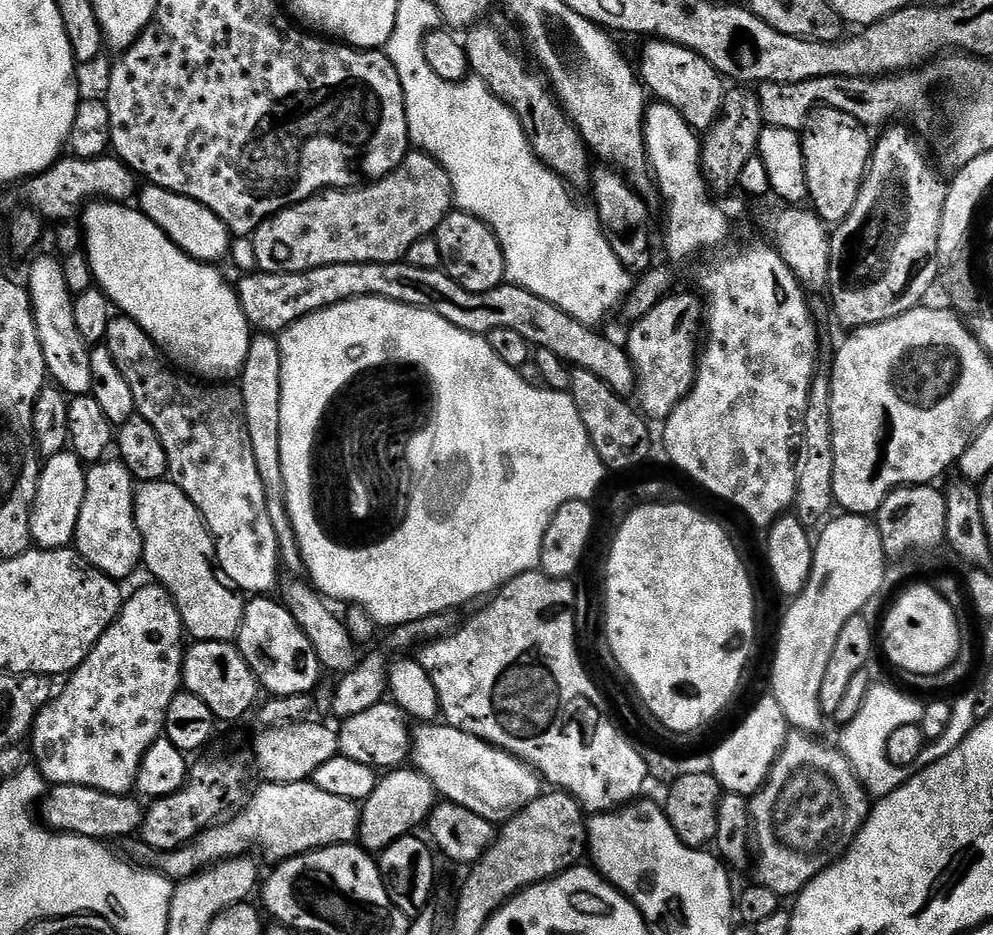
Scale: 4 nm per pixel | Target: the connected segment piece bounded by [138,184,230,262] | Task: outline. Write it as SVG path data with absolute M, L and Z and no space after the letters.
M148 184L139 189L139 200L139 211L148 216L150 222L158 225L193 260L220 262L216 260L222 259L223 256L225 259L229 255L230 233L228 227L206 206L194 202L194 198L183 196L182 194L174 194L170 190L159 188L156 184Z

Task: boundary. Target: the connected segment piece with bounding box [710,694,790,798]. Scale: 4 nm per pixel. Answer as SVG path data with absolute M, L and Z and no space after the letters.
M771 694L764 697L748 712L748 717L717 746L710 756L710 771L725 793L733 792L751 798L768 780L770 770L788 740L790 725L782 706Z

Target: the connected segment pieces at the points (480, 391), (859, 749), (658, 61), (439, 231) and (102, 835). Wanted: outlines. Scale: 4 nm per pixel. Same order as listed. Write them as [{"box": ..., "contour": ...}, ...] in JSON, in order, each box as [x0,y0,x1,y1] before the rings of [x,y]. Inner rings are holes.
[{"box":[279,296,606,630],"contour":[[[367,296],[361,300],[347,300],[341,304],[335,304],[329,308],[318,310],[314,314],[310,314],[306,318],[302,318],[298,322],[294,322],[286,329],[285,332],[279,333],[280,349],[282,350],[282,430],[280,431],[280,442],[282,444],[282,478],[284,479],[284,498],[288,513],[290,514],[290,522],[294,534],[298,538],[298,546],[300,553],[304,559],[306,576],[314,585],[317,592],[329,601],[345,600],[345,605],[364,608],[366,614],[370,614],[370,618],[374,618],[377,626],[386,626],[385,629],[391,630],[405,624],[406,622],[414,622],[418,618],[426,618],[433,616],[439,612],[451,613],[452,608],[460,608],[463,604],[468,604],[471,600],[476,600],[479,596],[488,598],[497,590],[510,583],[514,578],[518,578],[524,572],[533,571],[539,565],[540,555],[542,554],[542,538],[546,534],[546,530],[552,521],[552,515],[558,511],[566,502],[574,502],[575,500],[591,501],[592,495],[600,488],[600,483],[604,480],[606,469],[603,462],[598,458],[598,454],[594,450],[594,446],[590,442],[590,434],[586,434],[586,426],[582,426],[582,418],[578,414],[578,406],[572,401],[568,392],[554,392],[551,388],[545,386],[543,388],[535,388],[526,382],[522,382],[519,371],[510,366],[506,366],[506,362],[502,362],[502,358],[498,358],[498,354],[494,354],[494,350],[490,350],[487,339],[482,336],[476,336],[473,332],[462,330],[458,326],[454,326],[450,322],[446,322],[446,318],[442,318],[438,314],[434,314],[430,310],[422,310],[421,308],[411,308],[405,304],[399,304],[393,300],[383,300],[377,296]],[[354,374],[354,380],[350,382],[350,386],[346,390],[335,390],[340,388],[340,384],[344,384],[344,380],[348,380],[348,376]],[[392,412],[404,412],[397,418]],[[436,423],[436,428],[431,425]],[[428,431],[428,444],[436,444],[436,452],[420,452],[420,472],[434,472],[436,476],[432,476],[432,500],[428,502],[425,508],[416,507],[412,498],[414,484],[406,475],[405,465],[402,463],[402,457],[408,452],[412,443],[419,439],[424,432]]]},{"box":[838,683,924,798],"contour":[[[873,683],[862,708],[855,715],[854,719],[843,725],[838,747],[850,762],[854,774],[860,780],[860,785],[868,791],[869,797],[883,798],[889,796],[898,786],[902,786],[908,779],[910,772],[907,768],[894,766],[886,754],[886,742],[898,726],[907,724],[919,724],[924,713],[924,704],[916,701],[914,697],[907,696],[904,692],[899,692],[896,688],[891,688],[888,684]]]},{"box":[638,38,726,130],"contour":[[[652,38],[647,41],[648,44],[644,48],[644,53],[640,56],[640,64],[638,63],[638,75],[647,91],[652,92],[657,101],[662,104],[674,106],[674,110],[678,110],[678,114],[682,114],[682,118],[686,118],[686,122],[691,128],[697,130],[707,130],[720,119],[720,107],[724,101],[724,93],[726,91],[725,81],[714,66],[710,66],[710,62],[706,62],[706,58],[702,58],[694,50],[684,48],[680,44],[672,44],[669,40]]]},{"box":[434,210,505,292],"contour":[[[453,210],[436,228],[434,235],[438,242],[438,254],[442,254],[442,271],[454,278],[458,286],[467,292],[485,292],[505,283],[503,246],[486,222],[471,216],[469,212]]]},{"box":[38,784,145,842],"contour":[[[54,784],[45,791],[38,805],[38,816],[53,832],[69,832],[75,836],[85,836],[91,840],[105,842],[123,841],[139,833],[144,820],[145,809],[135,795],[119,796],[90,786],[77,784]]]}]

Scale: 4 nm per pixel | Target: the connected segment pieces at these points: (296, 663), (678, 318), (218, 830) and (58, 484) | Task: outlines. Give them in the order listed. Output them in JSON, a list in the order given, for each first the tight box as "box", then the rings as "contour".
[{"box":[238,594,322,696],"contour":[[[256,594],[245,603],[238,637],[242,658],[246,658],[250,670],[254,670],[256,680],[265,693],[272,696],[315,693],[318,688],[316,683],[322,675],[318,654],[314,646],[310,646],[310,638],[306,638],[294,614],[290,614],[279,599],[268,599],[272,598]]]},{"box":[626,290,706,421],"contour":[[[679,290],[673,291],[664,299],[659,300],[654,310],[650,310],[642,319],[635,321],[628,332],[626,351],[628,357],[632,359],[632,369],[635,370],[637,378],[634,396],[635,399],[640,399],[639,411],[649,421],[667,420],[668,415],[688,397],[692,383],[696,381],[698,345],[702,340],[702,325],[706,320],[705,301],[699,295],[696,296],[691,296],[688,292],[679,292]]]},{"box":[122,782,361,882],"contour":[[[264,782],[259,786],[261,788],[253,796],[251,793],[247,797],[239,811],[229,815],[223,822],[213,824],[211,828],[173,852],[157,852],[154,856],[151,846],[139,838],[125,839],[122,847],[129,852],[127,855],[133,861],[141,865],[151,865],[151,860],[156,859],[155,871],[173,882],[179,882],[203,872],[221,860],[235,860],[237,856],[251,853],[251,848],[257,848],[266,859],[272,860],[271,862],[279,862],[289,860],[291,856],[300,856],[304,852],[312,852],[315,848],[351,844],[360,835],[361,805],[357,801],[326,794],[326,790],[318,790],[318,786],[311,782]]]},{"box":[30,450,86,548],"contour":[[[65,450],[45,459],[40,469],[36,497],[30,514],[31,543],[37,548],[66,548],[75,541],[78,514],[86,496],[86,465],[83,460]]]}]

